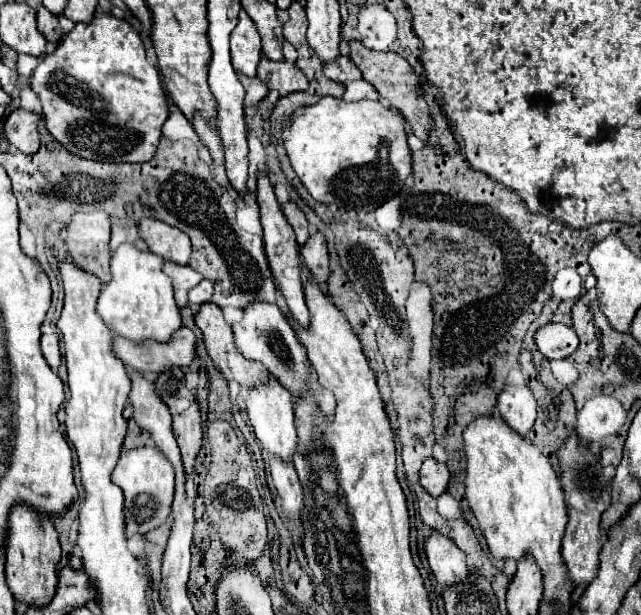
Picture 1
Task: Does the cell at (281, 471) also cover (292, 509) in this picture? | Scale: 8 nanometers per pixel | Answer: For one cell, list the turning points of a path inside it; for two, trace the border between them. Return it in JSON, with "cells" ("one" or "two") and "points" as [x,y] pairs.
{"cells":"one","points":[[288,490]]}

